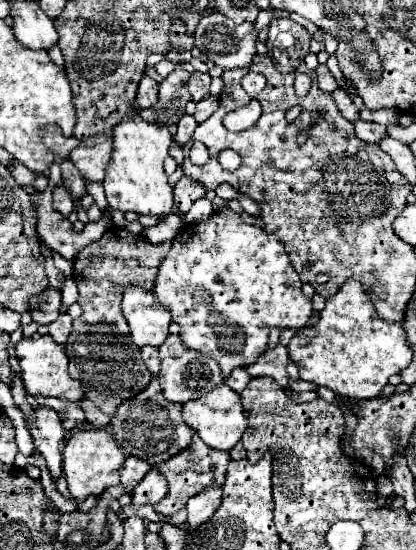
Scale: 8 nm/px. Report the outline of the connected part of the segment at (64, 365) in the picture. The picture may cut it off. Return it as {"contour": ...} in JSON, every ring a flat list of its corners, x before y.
{"contour":[[34,334,32,338,22,338,16,344,16,358,22,368,22,382,28,394,38,394,38,396,54,396,70,402,78,402,84,392,76,380,70,378,68,374,68,356,64,348,56,342,52,342,50,334]]}

